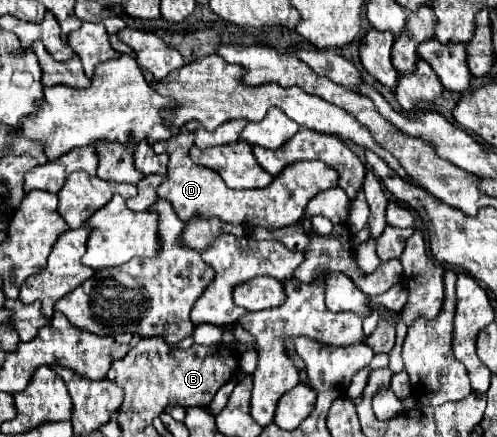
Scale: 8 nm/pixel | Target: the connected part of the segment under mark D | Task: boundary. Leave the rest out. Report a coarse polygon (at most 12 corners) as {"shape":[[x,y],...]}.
{"shape":[[194,134],[168,140],[158,196],[180,220],[294,224],[338,184],[324,162],[294,162],[266,188],[232,190],[198,166]]}

